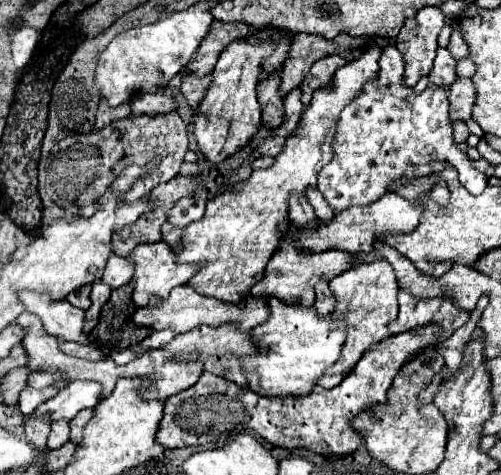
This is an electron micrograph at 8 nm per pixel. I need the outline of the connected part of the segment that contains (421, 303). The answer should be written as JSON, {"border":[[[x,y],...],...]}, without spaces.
{"border":[[[400,288],[398,304],[398,318],[390,322],[390,332],[394,336],[374,344],[336,388],[322,388],[314,394],[308,394],[306,398],[262,398],[246,386],[238,386],[214,374],[202,374],[192,388],[166,398],[158,442],[162,442],[164,448],[206,446],[226,442],[228,438],[232,438],[232,434],[254,432],[272,446],[288,450],[308,448],[324,456],[346,456],[354,452],[362,444],[362,434],[352,428],[352,420],[378,404],[386,404],[386,394],[398,370],[416,352],[438,344],[440,338],[450,338],[452,332],[470,318],[470,312],[458,308],[454,304],[454,298],[446,294],[436,298],[418,298]]]}

